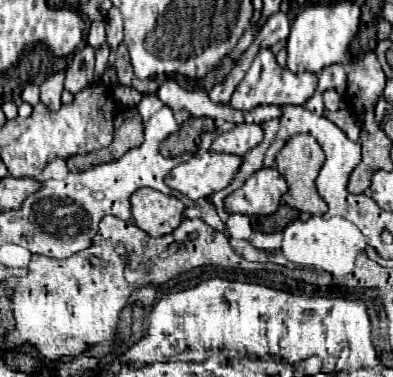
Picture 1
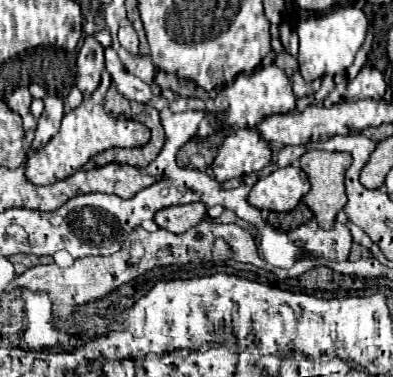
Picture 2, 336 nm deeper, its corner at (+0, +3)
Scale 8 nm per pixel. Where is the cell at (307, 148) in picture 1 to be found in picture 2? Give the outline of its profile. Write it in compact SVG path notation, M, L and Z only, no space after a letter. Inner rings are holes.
M307 151L301 157L301 169L307 173L311 181L311 191L303 197L309 209L315 213L315 219L321 229L331 229L335 225L337 213L345 207L347 195L345 195L345 171L351 165L353 157L349 153L329 153L329 151Z

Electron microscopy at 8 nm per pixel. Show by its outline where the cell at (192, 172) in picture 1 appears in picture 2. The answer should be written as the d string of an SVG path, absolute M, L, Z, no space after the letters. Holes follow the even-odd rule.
M237 129L229 135L213 161L213 173L219 183L247 173L257 173L271 163L271 147L257 129Z

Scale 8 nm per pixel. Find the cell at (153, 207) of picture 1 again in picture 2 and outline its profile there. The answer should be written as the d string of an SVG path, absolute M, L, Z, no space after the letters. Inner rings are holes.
M189 203L189 205L175 205L161 209L155 215L155 223L171 233L185 233L193 225L201 223L207 217L207 207L203 203Z

